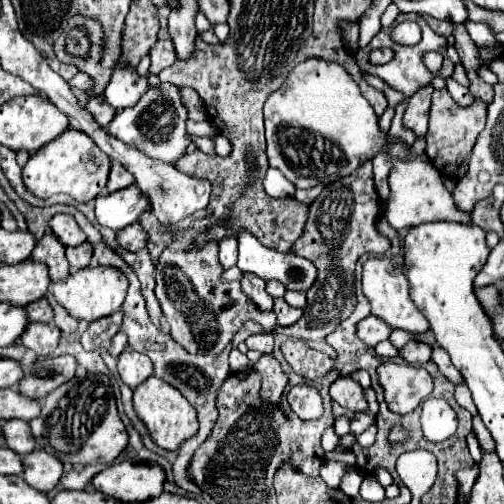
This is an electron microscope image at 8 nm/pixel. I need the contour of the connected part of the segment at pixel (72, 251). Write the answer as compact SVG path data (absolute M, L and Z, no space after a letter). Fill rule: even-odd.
M89 242L77 246L77 248L67 248L67 260L71 264L71 270L81 270L85 266L89 266L93 256L93 246Z

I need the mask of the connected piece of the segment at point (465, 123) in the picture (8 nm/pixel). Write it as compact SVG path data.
M441 88L441 90L433 92L431 114L429 114L429 130L427 130L427 136L425 136L427 138L425 154L431 160L431 164L451 180L459 180L467 172L467 162L469 162L471 148L475 144L475 138L485 128L485 116L487 116L485 106L487 104L483 104L483 102L473 102L469 106L459 106L451 98L447 88Z

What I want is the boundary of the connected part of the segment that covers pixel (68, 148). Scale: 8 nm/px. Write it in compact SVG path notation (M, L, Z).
M67 128L53 144L45 144L41 152L31 154L29 162L23 168L25 186L39 198L49 198L53 194L69 194L77 202L95 200L107 184L111 160L105 156L89 136L77 132L75 128Z

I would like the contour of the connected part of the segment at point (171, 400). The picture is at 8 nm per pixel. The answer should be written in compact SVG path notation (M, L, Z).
M151 376L135 388L133 406L139 418L147 424L147 430L155 444L165 450L177 450L181 442L197 432L197 412L193 412L193 406L185 400L185 396L181 396L181 392L177 392L177 388L165 380L159 380L157 376Z

